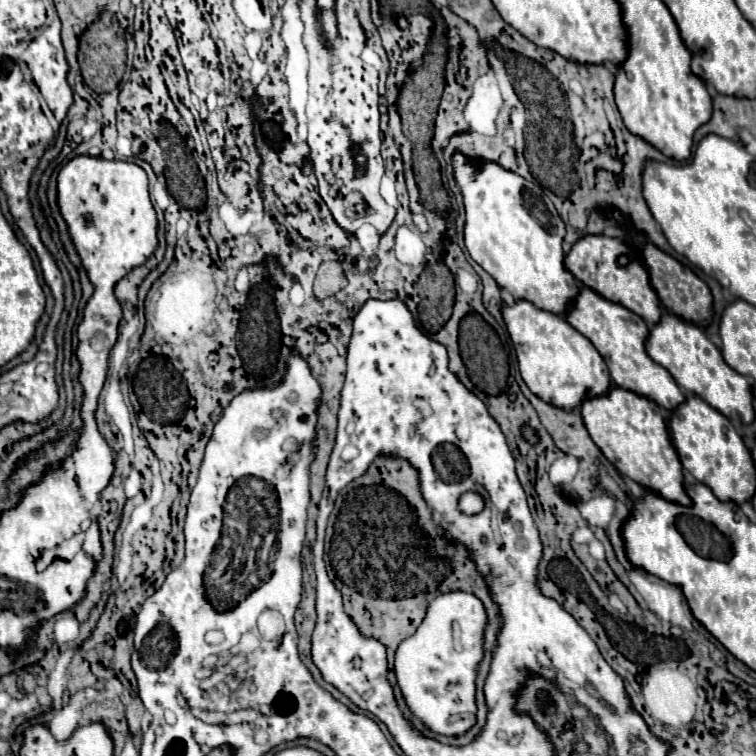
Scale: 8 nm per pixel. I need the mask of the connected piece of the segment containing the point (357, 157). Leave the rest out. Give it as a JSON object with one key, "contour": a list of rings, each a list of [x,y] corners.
{"contour":[[[356,143],[350,145],[350,153],[352,153],[352,161],[356,167],[356,175],[362,177],[366,173],[366,155],[360,151],[360,147]]]}

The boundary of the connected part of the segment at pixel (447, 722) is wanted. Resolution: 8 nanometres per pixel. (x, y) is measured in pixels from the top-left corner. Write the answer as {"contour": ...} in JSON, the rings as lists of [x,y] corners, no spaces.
{"contour":[[[452,591],[436,597],[428,605],[426,619],[422,625],[416,629],[412,637],[400,643],[396,651],[396,677],[398,685],[404,693],[404,699],[412,713],[426,723],[428,729],[434,733],[442,735],[462,735],[468,731],[474,721],[476,721],[476,703],[474,703],[474,693],[476,693],[476,669],[482,659],[482,631],[486,625],[486,611],[484,605],[480,603],[478,597],[464,593],[464,591]]]}

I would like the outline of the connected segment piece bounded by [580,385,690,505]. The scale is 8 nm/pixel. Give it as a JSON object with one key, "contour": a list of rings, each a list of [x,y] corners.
{"contour":[[[610,387],[608,393],[584,399],[580,405],[582,421],[592,437],[592,441],[600,447],[604,457],[630,479],[646,487],[648,491],[680,503],[690,505],[690,497],[684,491],[682,465],[670,443],[664,409],[654,405],[654,401],[626,391],[622,387]]]}

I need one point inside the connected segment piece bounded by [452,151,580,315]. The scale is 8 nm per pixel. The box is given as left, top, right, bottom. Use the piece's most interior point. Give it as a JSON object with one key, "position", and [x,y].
{"position":[512,230]}

